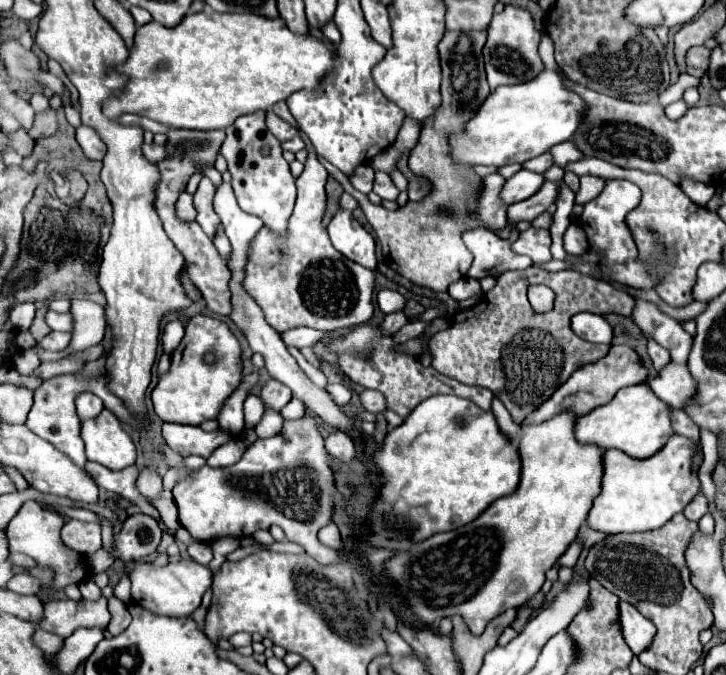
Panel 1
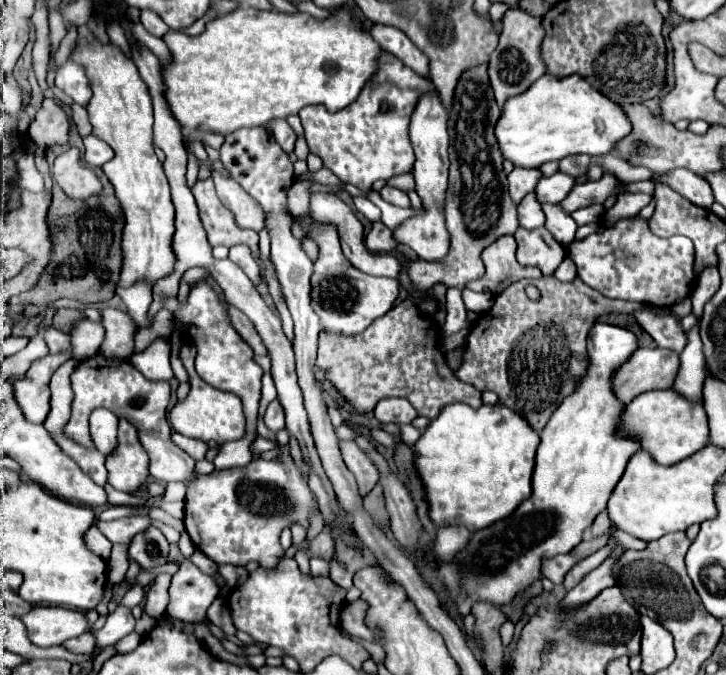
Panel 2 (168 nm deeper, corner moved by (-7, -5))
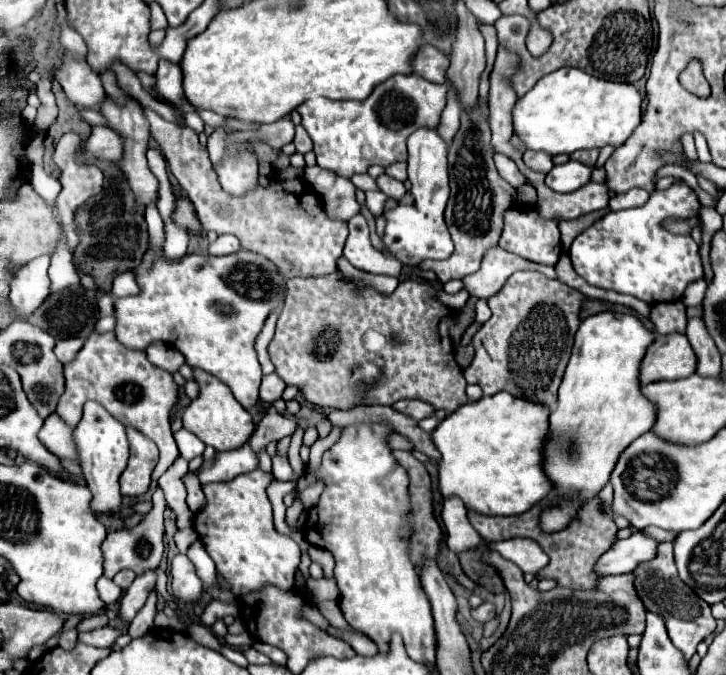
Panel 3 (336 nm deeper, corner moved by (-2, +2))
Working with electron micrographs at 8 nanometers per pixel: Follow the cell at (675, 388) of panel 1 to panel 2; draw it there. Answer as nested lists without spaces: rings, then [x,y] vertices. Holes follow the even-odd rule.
[[[699,322],[685,334],[687,346],[681,352],[681,368],[673,388],[683,396],[687,396],[689,400],[701,400],[705,380],[705,356],[703,356],[703,342],[699,336]]]

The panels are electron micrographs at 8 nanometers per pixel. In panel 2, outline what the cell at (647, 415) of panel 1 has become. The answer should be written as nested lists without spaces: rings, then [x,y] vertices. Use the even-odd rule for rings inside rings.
[[[673,388],[651,390],[643,396],[637,396],[625,406],[619,434],[639,440],[641,448],[647,448],[647,452],[651,452],[659,464],[675,464],[693,456],[709,444],[707,412],[701,402],[689,402],[677,390],[673,392]]]

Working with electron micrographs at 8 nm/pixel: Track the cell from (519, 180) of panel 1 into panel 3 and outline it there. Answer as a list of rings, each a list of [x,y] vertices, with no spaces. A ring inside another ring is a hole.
[[[578,161],[554,165],[552,171],[546,175],[546,185],[556,193],[570,193],[590,181],[590,171],[592,167],[586,167]]]

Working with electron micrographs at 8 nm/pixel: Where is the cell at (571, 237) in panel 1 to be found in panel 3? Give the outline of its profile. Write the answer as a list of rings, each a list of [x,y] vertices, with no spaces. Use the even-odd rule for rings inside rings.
[[[684,183],[650,193],[650,199],[642,207],[610,211],[572,241],[568,255],[574,271],[594,287],[626,293],[650,305],[680,301],[686,285],[704,275],[700,251],[690,235],[668,233],[662,221],[666,217],[692,217],[698,215],[698,211],[700,201]]]

